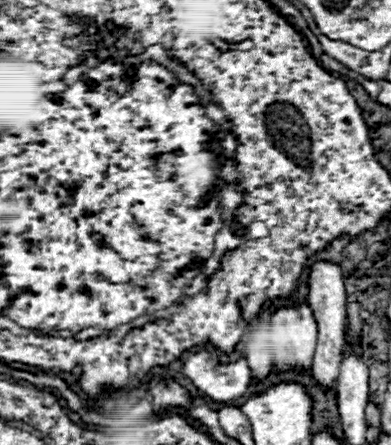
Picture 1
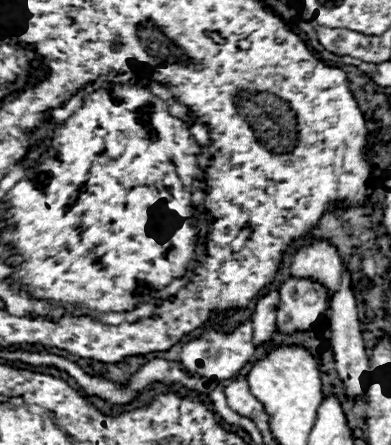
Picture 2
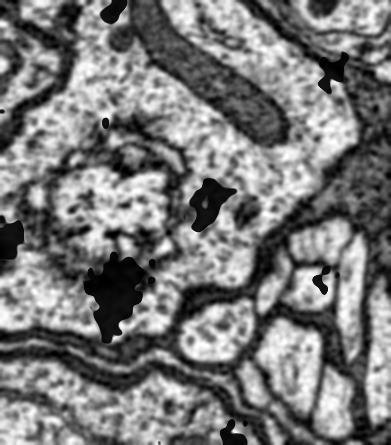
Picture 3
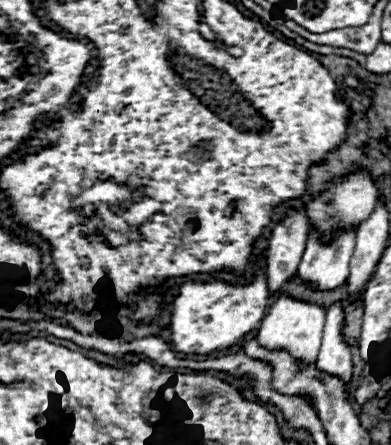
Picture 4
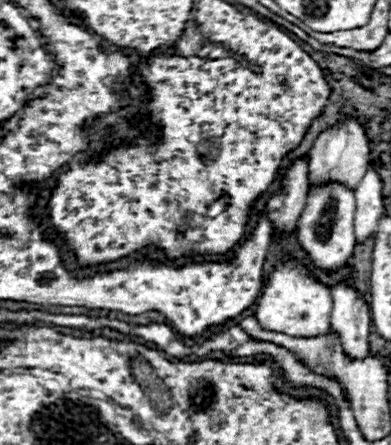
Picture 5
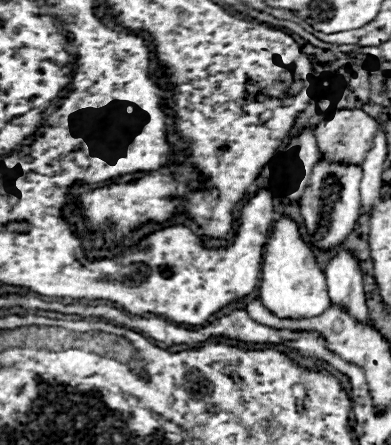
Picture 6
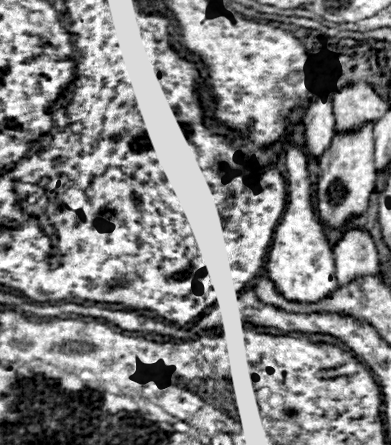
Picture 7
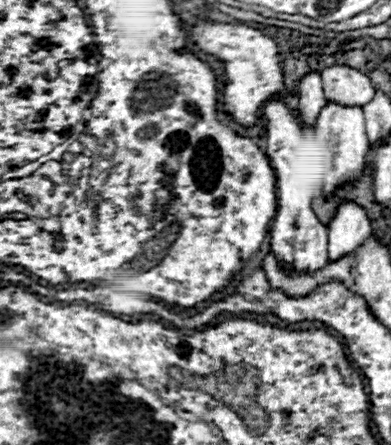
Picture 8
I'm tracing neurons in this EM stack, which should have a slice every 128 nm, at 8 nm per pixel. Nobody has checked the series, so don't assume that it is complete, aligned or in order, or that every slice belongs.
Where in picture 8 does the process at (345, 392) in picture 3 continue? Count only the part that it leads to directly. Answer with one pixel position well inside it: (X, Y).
(350, 229)

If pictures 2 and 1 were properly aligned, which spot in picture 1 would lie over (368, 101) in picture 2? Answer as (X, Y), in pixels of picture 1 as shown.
(369, 111)

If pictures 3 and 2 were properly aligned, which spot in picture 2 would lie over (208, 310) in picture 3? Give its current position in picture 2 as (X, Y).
(208, 311)

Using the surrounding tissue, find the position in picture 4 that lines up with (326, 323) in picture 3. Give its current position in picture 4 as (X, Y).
(326, 321)

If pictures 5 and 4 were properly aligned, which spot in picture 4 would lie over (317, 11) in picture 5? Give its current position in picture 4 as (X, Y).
(314, 11)

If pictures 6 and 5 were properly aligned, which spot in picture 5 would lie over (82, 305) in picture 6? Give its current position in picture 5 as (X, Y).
(83, 307)

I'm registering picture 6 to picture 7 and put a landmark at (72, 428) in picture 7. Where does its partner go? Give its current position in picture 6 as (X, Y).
(82, 424)

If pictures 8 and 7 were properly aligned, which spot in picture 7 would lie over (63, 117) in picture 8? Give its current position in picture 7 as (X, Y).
(53, 117)

